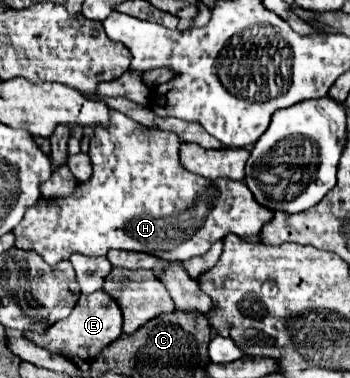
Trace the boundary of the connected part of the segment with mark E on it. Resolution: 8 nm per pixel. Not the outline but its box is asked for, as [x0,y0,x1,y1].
[26,292,122,360]

